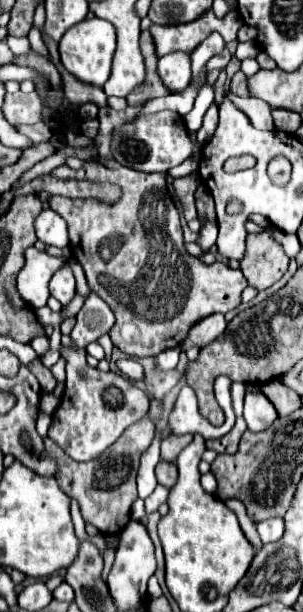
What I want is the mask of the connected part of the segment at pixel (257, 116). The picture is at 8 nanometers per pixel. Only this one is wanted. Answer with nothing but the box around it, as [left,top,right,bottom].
[226,92,274,130]

